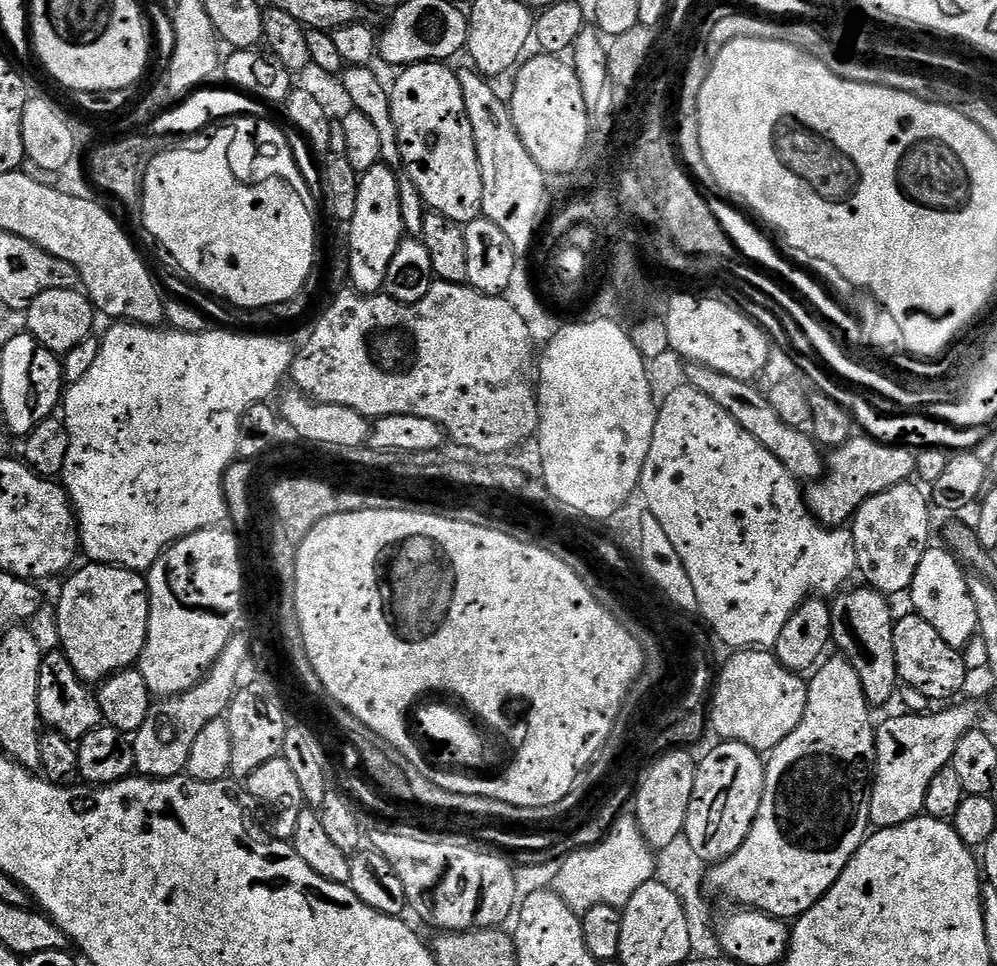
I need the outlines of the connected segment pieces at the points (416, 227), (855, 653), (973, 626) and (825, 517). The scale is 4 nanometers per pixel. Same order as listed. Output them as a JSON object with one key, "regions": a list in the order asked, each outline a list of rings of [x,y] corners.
{"regions":[[[[361,65],[347,67],[342,74],[342,77],[344,76],[344,88],[349,100],[352,102],[351,107],[357,112],[366,114],[366,118],[370,119],[370,122],[377,127],[377,133],[381,138],[381,163],[387,165],[393,172],[399,173],[397,180],[399,182],[399,200],[402,206],[405,233],[411,237],[418,238],[421,237],[422,226],[424,225],[426,205],[421,198],[419,190],[414,186],[413,179],[407,173],[402,172],[404,163],[401,156],[401,144],[398,142],[397,130],[394,127],[393,114],[390,110],[390,92],[387,85],[383,85],[372,70],[374,69],[371,67]]],[[[869,586],[851,588],[841,591],[831,601],[832,644],[840,647],[837,648],[839,655],[848,660],[854,670],[858,670],[858,678],[869,705],[888,704],[900,680],[894,654],[894,615],[888,605],[891,603],[889,597]]],[[[929,547],[928,552],[922,554],[922,562],[918,562],[918,574],[914,574],[910,589],[912,604],[916,607],[913,609],[915,615],[930,622],[930,626],[938,630],[942,642],[957,650],[963,650],[978,635],[978,606],[974,606],[974,598],[970,594],[970,580],[969,577],[964,577],[965,569],[961,561],[951,551],[936,547]]],[[[856,434],[842,447],[833,448],[827,453],[824,475],[818,480],[811,481],[806,488],[808,509],[821,524],[829,528],[845,527],[860,509],[862,502],[866,502],[866,498],[874,494],[882,494],[882,490],[890,490],[890,486],[907,484],[916,476],[916,452],[913,449],[880,443],[884,442],[867,434]]]]}

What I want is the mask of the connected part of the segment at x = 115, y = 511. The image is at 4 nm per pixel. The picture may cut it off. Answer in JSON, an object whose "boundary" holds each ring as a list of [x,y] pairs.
{"boundary":[[[116,322],[111,327],[100,340],[100,353],[98,358],[94,358],[94,366],[90,366],[78,382],[68,384],[62,396],[62,419],[70,434],[70,451],[66,454],[62,483],[68,491],[72,507],[76,509],[83,555],[88,555],[87,559],[97,564],[113,564],[144,574],[174,541],[203,528],[214,528],[225,523],[228,506],[224,503],[224,471],[237,459],[240,423],[250,406],[272,398],[268,396],[277,395],[276,387],[291,373],[294,344],[292,348],[291,342],[280,336],[243,336],[240,332],[178,332],[168,326],[147,328],[144,324],[127,322]]]}

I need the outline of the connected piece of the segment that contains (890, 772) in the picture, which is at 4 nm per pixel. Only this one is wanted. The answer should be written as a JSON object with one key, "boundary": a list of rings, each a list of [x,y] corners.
{"boundary":[[[974,701],[955,704],[941,707],[944,708],[941,712],[928,712],[925,716],[892,716],[875,725],[876,774],[870,798],[873,829],[898,826],[924,812],[926,789],[934,774],[951,765],[958,742],[979,725],[976,723],[980,720],[980,708]]]}

